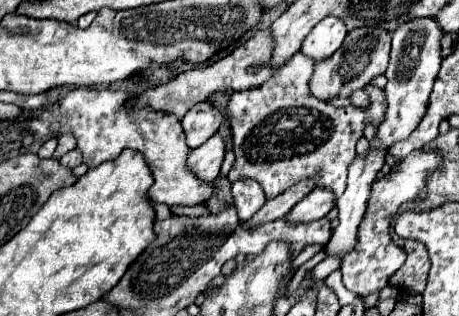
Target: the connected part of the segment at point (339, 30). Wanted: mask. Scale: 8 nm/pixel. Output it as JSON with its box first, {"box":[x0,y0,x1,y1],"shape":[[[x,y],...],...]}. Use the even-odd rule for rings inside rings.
{"box":[301,16,347,62],"shape":[[[327,16],[319,24],[313,26],[313,30],[303,40],[301,52],[311,56],[315,62],[329,58],[345,40],[347,28],[345,22],[337,16]]]}

